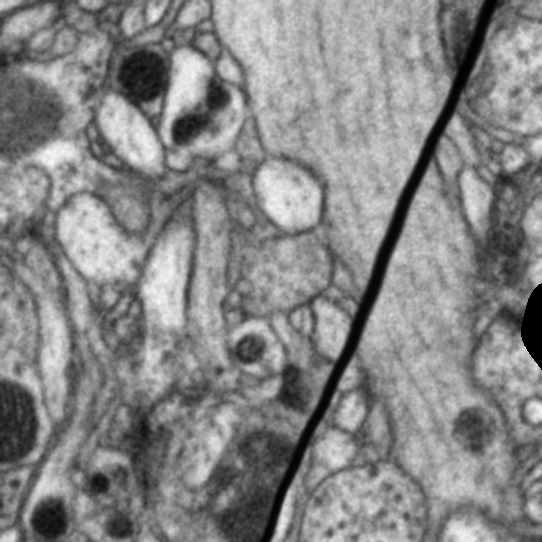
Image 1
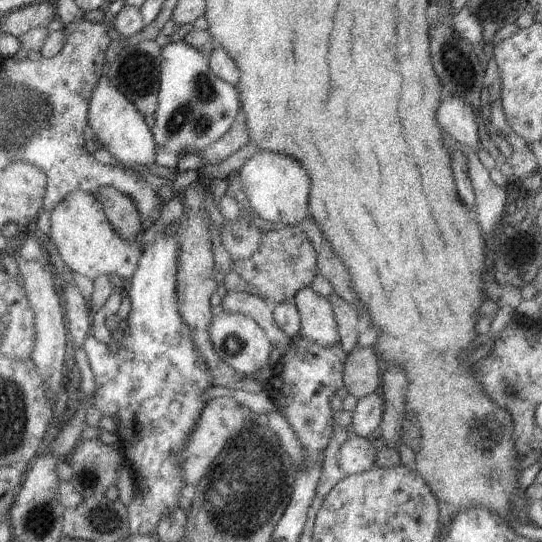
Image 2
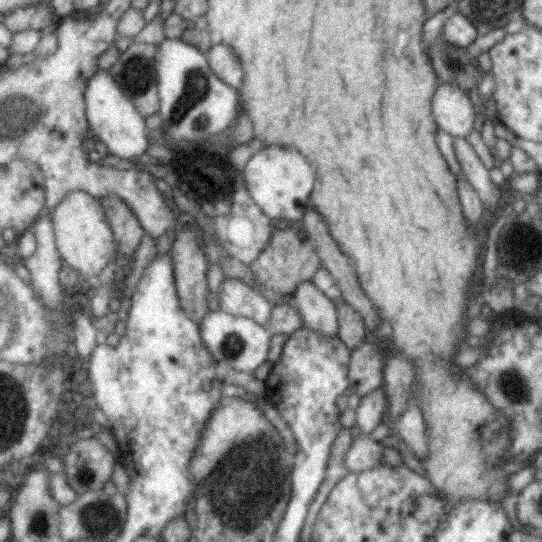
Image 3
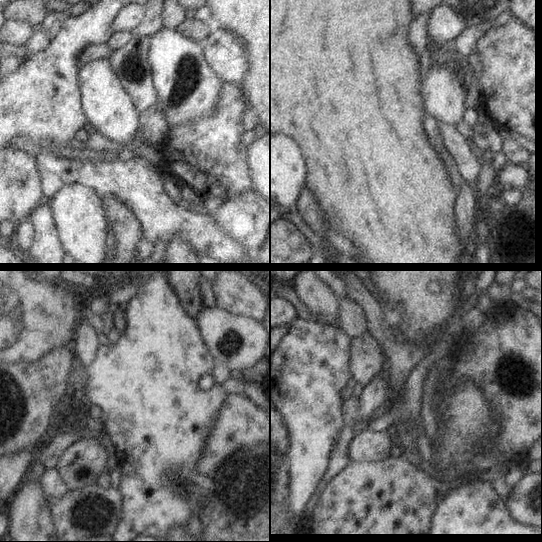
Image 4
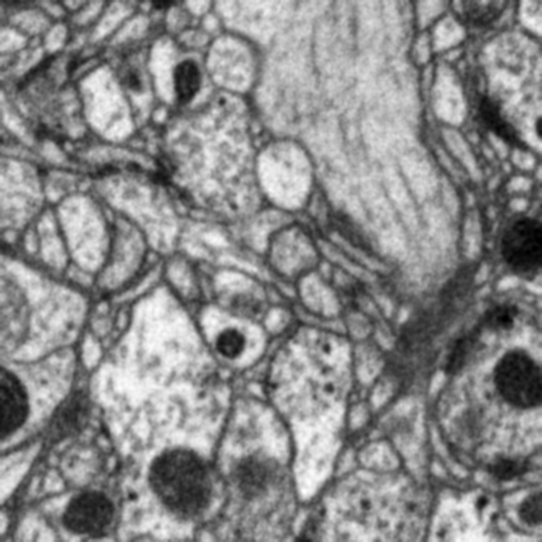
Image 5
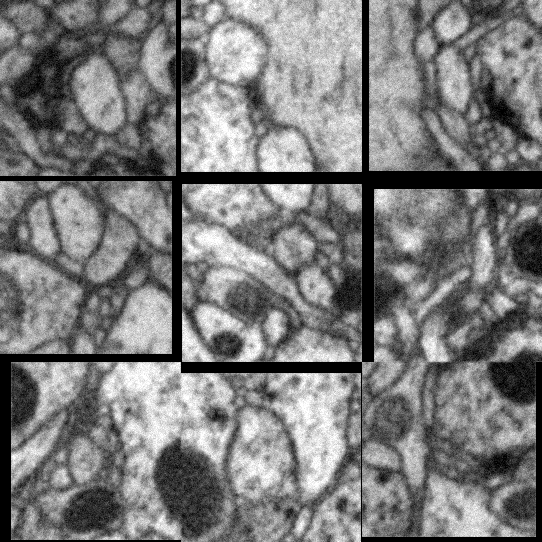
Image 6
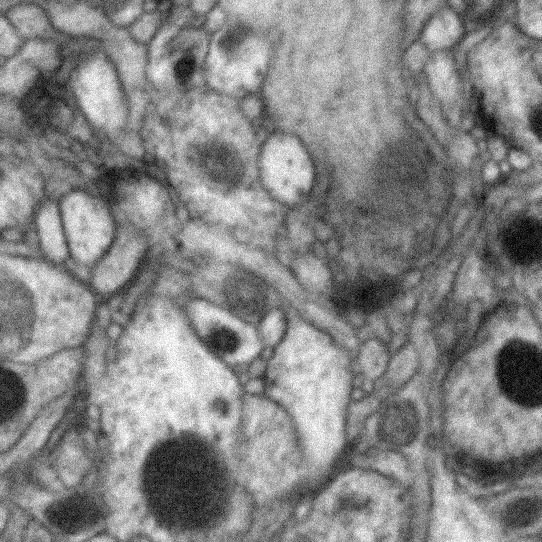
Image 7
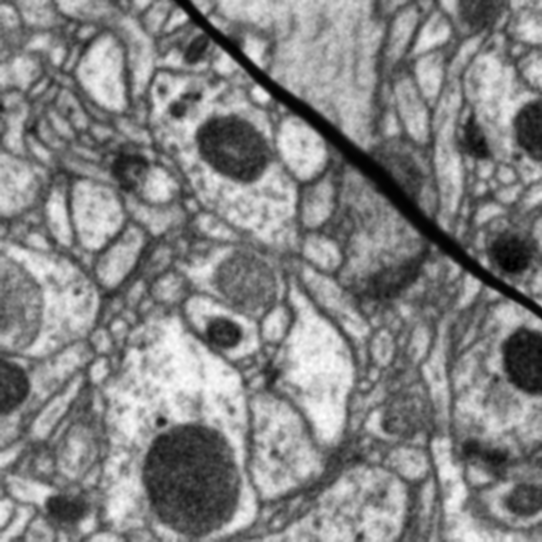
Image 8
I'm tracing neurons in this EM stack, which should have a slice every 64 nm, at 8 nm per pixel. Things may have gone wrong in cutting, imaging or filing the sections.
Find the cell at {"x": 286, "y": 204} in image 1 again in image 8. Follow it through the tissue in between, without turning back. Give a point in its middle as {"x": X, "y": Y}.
{"x": 302, "y": 147}

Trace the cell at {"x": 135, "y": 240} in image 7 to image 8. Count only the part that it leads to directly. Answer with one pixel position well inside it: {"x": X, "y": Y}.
{"x": 119, "y": 260}

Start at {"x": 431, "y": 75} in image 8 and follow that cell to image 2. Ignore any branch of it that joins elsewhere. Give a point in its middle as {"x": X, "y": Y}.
{"x": 457, "y": 117}

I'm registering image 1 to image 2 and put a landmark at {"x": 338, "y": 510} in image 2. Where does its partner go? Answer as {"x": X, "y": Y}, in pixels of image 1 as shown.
{"x": 326, "y": 506}

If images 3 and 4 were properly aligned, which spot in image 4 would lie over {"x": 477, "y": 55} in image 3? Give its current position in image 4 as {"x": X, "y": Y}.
{"x": 469, "y": 47}

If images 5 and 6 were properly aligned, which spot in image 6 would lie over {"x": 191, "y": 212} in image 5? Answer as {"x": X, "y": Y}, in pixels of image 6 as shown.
{"x": 192, "y": 214}

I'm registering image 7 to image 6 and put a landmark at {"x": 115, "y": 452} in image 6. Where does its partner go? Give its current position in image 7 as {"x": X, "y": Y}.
{"x": 104, "y": 455}

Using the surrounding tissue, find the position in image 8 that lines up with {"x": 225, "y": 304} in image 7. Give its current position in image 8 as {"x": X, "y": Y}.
{"x": 229, "y": 299}

